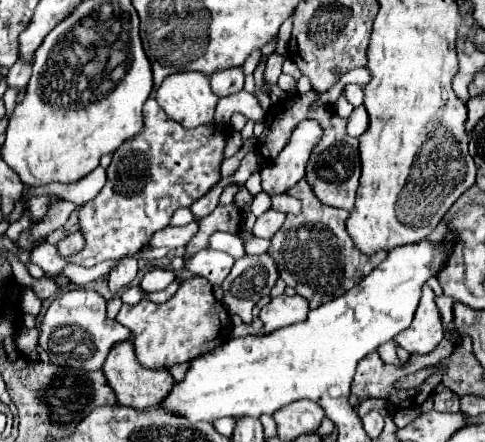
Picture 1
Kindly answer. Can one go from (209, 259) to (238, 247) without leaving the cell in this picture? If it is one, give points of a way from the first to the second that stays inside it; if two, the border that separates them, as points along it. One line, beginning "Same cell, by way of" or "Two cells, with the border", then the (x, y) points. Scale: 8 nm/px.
Two cells, with the border (209, 247), (213, 248), (214, 250), (221, 250), (222, 252), (227, 252), (228, 254), (230, 254), (230, 256), (233, 256), (235, 259)

